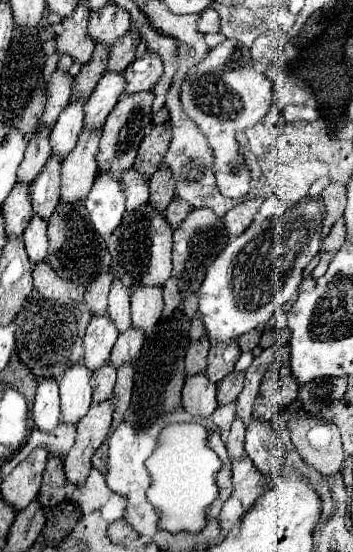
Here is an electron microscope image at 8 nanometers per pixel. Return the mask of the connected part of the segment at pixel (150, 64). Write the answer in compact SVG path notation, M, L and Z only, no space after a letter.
M146 50L140 58L136 58L130 66L124 70L126 74L126 94L138 92L138 90L150 90L162 74L162 62L160 56Z

